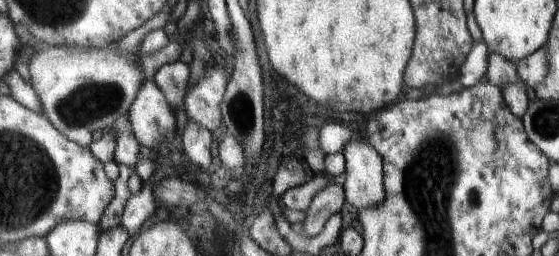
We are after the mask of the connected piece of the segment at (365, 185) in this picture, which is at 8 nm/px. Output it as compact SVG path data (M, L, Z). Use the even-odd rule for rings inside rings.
M363 138L345 143L342 155L346 163L344 199L355 209L382 205L386 198L385 167L382 157Z

